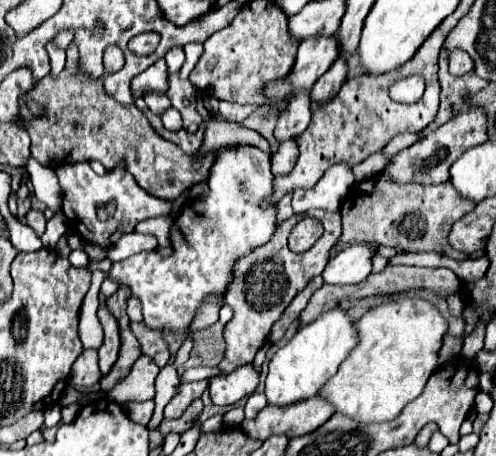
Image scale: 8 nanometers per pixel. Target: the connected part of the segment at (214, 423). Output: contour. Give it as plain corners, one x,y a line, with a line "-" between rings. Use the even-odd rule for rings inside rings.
214,415
214,417
206,419
206,421
200,425
200,435
218,433
218,431
222,431
222,415

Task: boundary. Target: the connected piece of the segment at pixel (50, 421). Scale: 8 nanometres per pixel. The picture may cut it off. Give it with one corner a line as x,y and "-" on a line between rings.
58,404
51,405
44,410
44,425
51,428
58,425
61,421
61,406

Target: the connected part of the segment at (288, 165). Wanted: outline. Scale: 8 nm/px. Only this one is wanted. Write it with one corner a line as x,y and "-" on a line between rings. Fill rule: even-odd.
282,141
280,143
280,149
272,155
272,173
278,177
278,175
288,175
292,169
294,169
294,163
296,163
296,143
294,141

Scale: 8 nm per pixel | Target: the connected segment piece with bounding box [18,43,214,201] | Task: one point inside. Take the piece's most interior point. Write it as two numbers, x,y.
79,122

